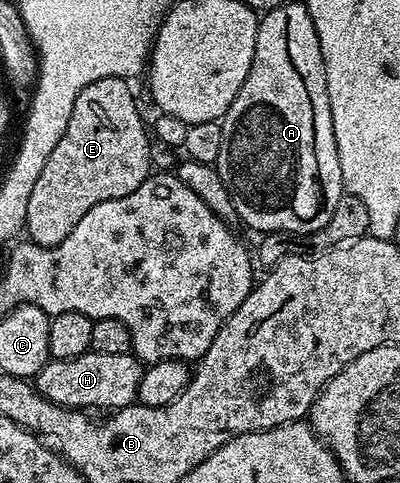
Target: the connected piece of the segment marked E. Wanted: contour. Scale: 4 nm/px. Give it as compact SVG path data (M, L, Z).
M103 78L94 80L94 84L86 84L86 88L78 92L78 100L74 100L74 112L70 112L70 124L66 124L66 132L62 132L62 140L58 140L54 152L46 156L46 165L42 167L42 173L30 192L30 204L26 204L24 228L34 244L62 244L62 240L74 232L78 220L82 220L82 216L86 216L94 204L130 196L130 192L134 192L134 188L141 186L153 173L152 150L148 147L150 130L146 122L144 126L144 118L136 107L136 98L128 85L123 78Z

